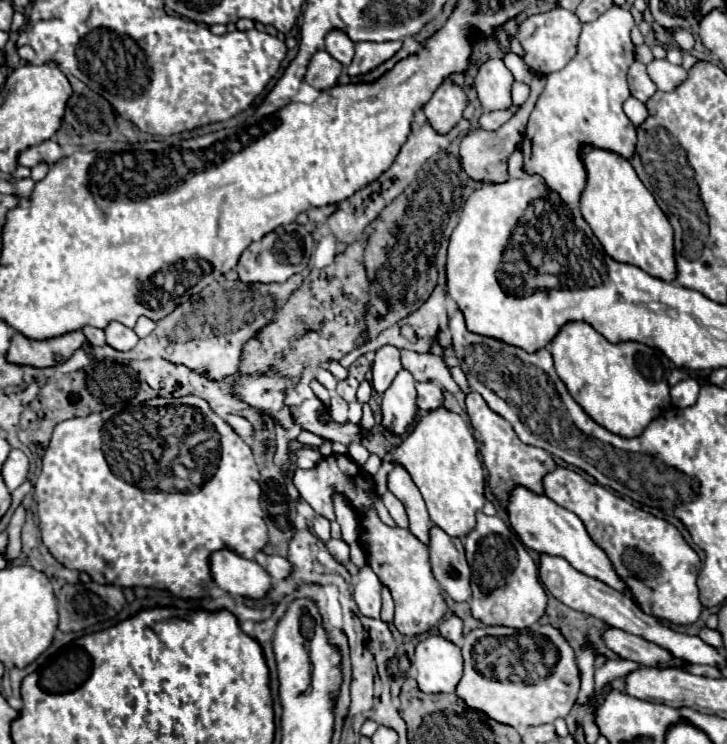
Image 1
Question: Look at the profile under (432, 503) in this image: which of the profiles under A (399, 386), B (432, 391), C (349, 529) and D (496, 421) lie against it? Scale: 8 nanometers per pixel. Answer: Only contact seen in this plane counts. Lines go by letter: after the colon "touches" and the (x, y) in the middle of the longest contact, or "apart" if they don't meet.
A: touches (411, 427)
B: touches (432, 409)
C: apart
D: touches (474, 437)

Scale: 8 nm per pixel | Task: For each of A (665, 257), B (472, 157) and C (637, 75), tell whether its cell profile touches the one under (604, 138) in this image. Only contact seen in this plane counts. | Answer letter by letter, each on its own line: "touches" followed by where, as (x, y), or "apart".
A: touches (586, 168)
B: touches (529, 115)
C: touches (627, 79)

